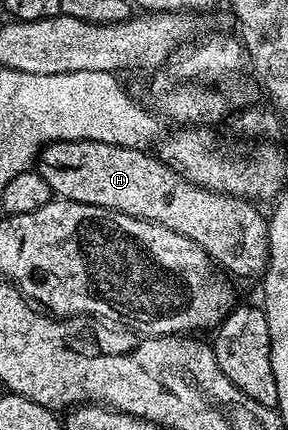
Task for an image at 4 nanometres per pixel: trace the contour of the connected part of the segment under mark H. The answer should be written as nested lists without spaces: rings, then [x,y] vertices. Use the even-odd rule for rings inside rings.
[[[51,142],[50,145],[45,146],[44,149],[40,151],[38,169],[42,180],[46,180],[46,184],[50,184],[52,193],[57,199],[66,202],[77,202],[78,204],[94,204],[98,208],[110,208],[111,210],[122,212],[126,216],[134,216],[135,218],[141,218],[142,220],[153,222],[159,226],[165,226],[174,232],[178,232],[182,236],[186,236],[190,240],[194,240],[194,244],[198,244],[208,253],[209,259],[212,259],[218,266],[219,264],[225,266],[230,273],[242,278],[261,277],[267,269],[267,217],[265,215],[262,216],[259,210],[253,207],[255,205],[251,201],[243,198],[234,198],[229,194],[215,194],[212,190],[203,190],[202,187],[185,180],[180,174],[174,173],[167,164],[160,161],[159,157],[152,155],[151,158],[150,155],[144,153],[148,152],[140,148],[115,146],[114,144],[102,144],[101,142]]]

